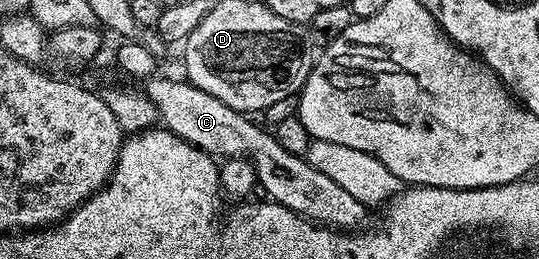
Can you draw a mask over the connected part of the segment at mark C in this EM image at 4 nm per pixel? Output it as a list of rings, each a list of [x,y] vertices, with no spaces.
[[[156,75],[146,82],[145,95],[157,107],[159,121],[162,128],[169,130],[173,135],[177,135],[183,141],[187,141],[193,147],[201,151],[210,153],[216,159],[247,159],[255,168],[255,180],[258,188],[264,189],[266,196],[272,201],[276,201],[281,207],[289,207],[297,215],[301,215],[307,221],[316,222],[326,228],[336,231],[359,231],[364,228],[367,221],[368,206],[363,205],[341,183],[333,183],[327,173],[317,171],[307,162],[306,157],[289,155],[281,143],[277,143],[274,132],[262,129],[259,125],[254,125],[252,118],[245,113],[238,113],[233,107],[225,107],[221,99],[213,99],[213,95],[205,95],[197,87],[193,87],[191,82],[186,79],[174,81],[171,77]]]

